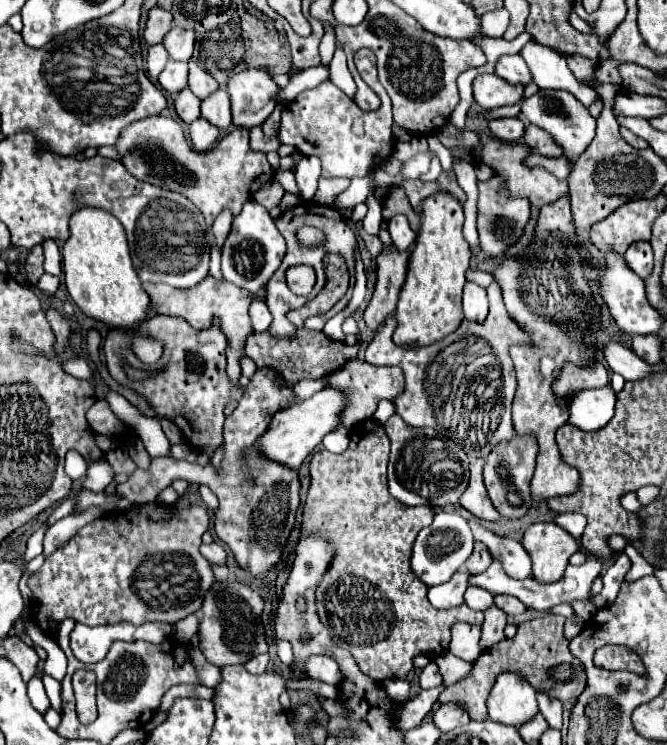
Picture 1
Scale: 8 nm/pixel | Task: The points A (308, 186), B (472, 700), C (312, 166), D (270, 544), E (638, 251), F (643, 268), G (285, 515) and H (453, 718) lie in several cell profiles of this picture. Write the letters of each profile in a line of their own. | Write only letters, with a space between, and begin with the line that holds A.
A C
B
D G
E F
H

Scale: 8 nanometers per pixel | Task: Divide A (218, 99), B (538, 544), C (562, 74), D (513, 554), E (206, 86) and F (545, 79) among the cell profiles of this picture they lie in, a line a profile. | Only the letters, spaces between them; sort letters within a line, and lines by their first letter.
A
B
C F
D
E

